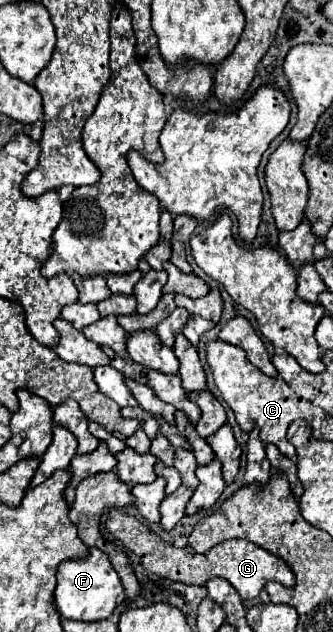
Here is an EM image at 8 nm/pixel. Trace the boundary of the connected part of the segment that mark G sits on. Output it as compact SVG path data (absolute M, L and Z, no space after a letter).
M110 510L108 520L106 520L106 530L116 540L120 540L126 548L130 548L140 558L142 566L148 572L174 580L174 582L204 586L208 578L224 578L238 590L242 600L254 600L264 588L264 584L268 582L280 582L286 588L294 586L294 574L288 568L288 564L282 558L270 554L268 550L248 540L226 540L226 542L216 544L208 554L196 554L190 548L176 548L176 546L162 542L160 536L154 534L148 526L144 526L140 520L136 520L134 516L128 516L122 510Z

